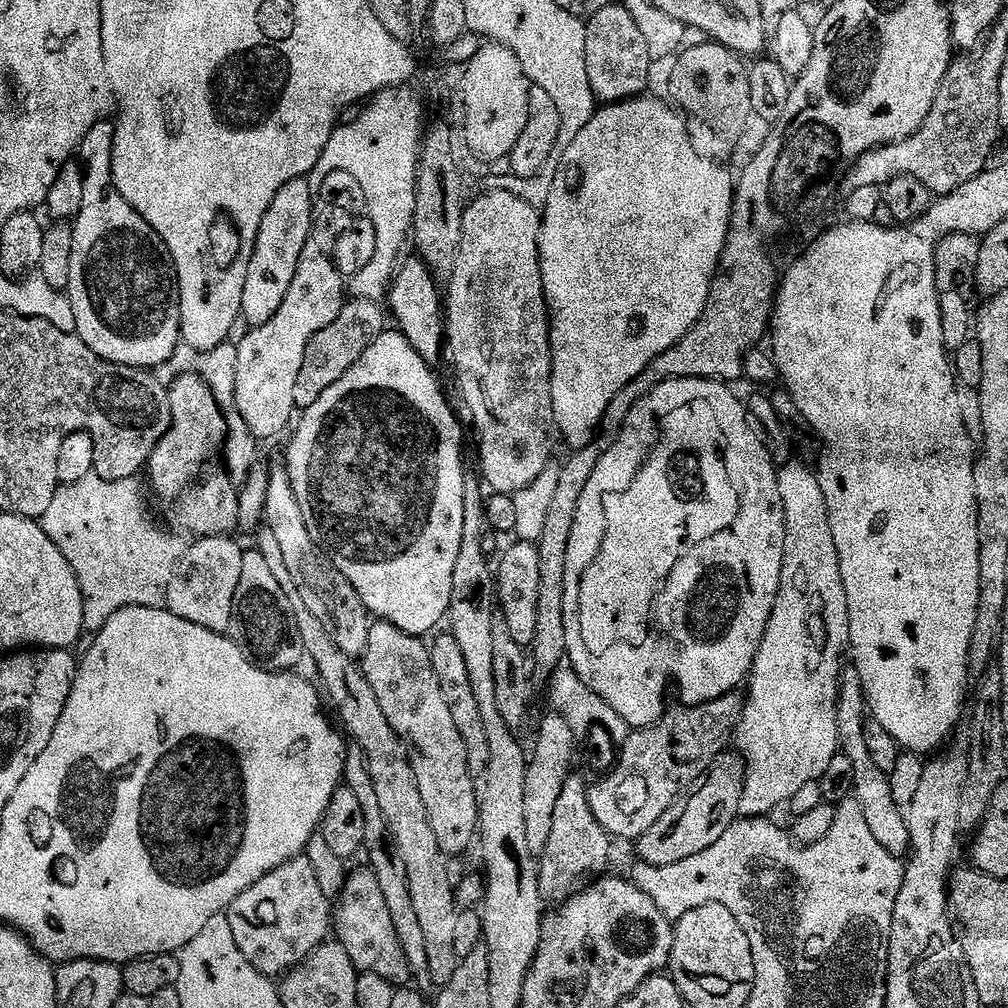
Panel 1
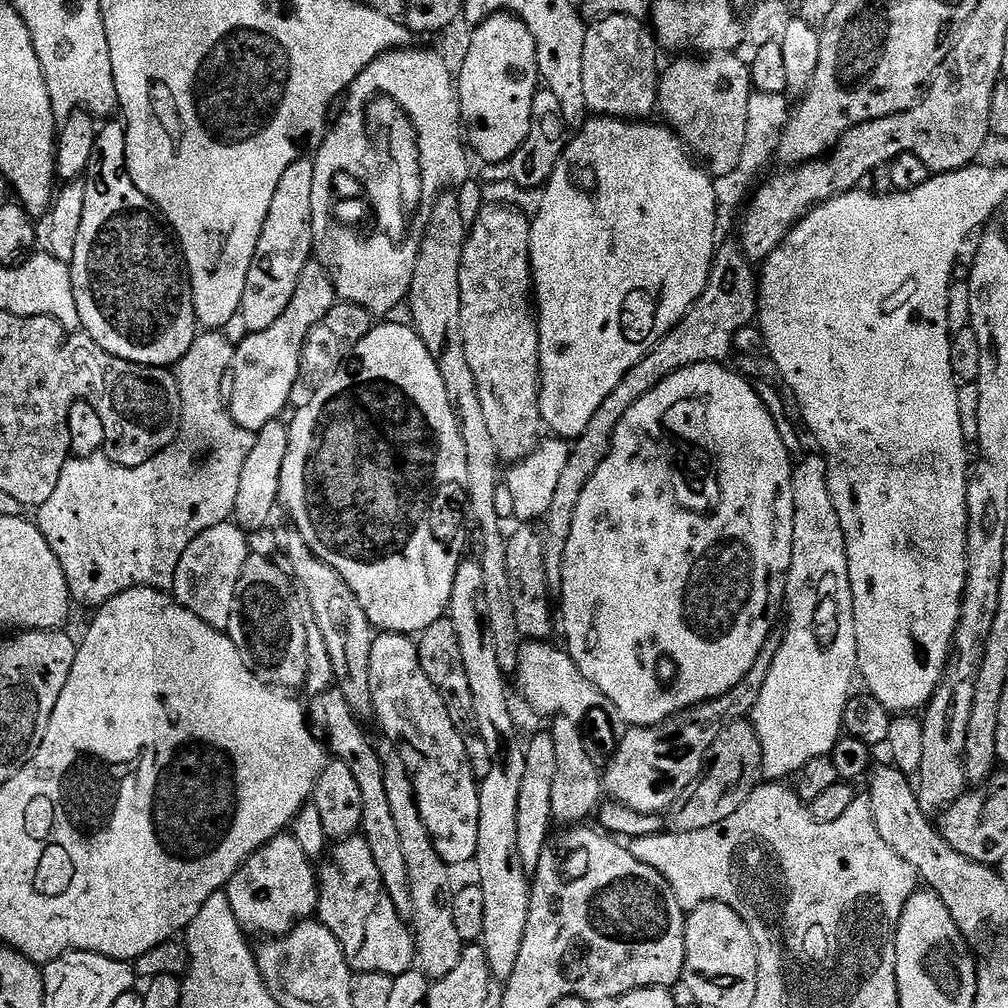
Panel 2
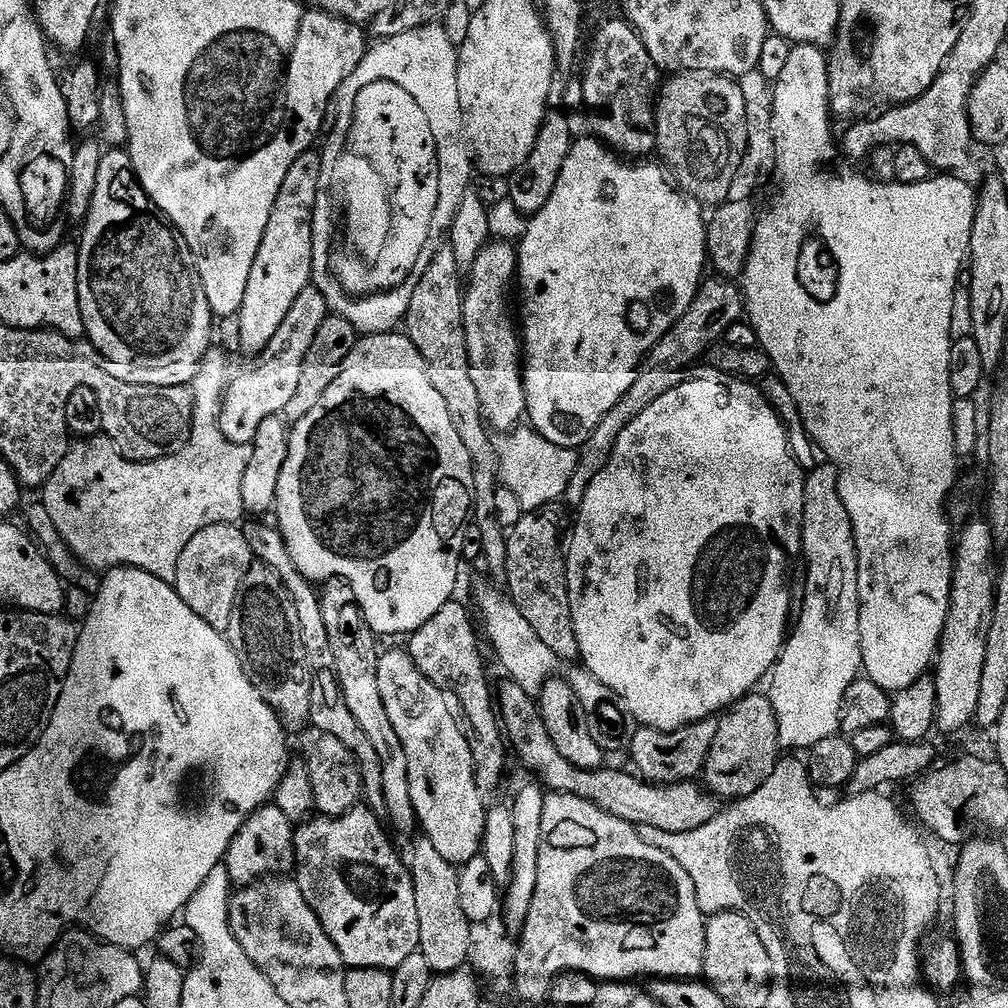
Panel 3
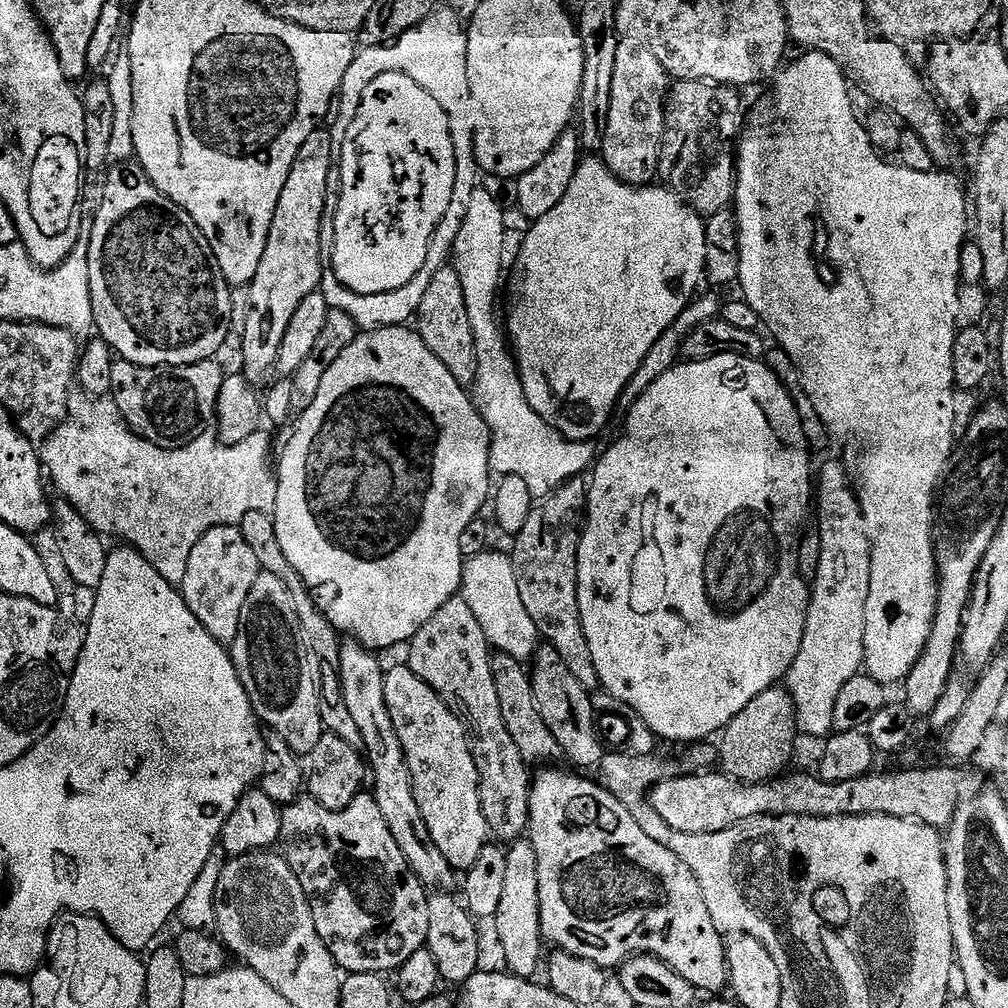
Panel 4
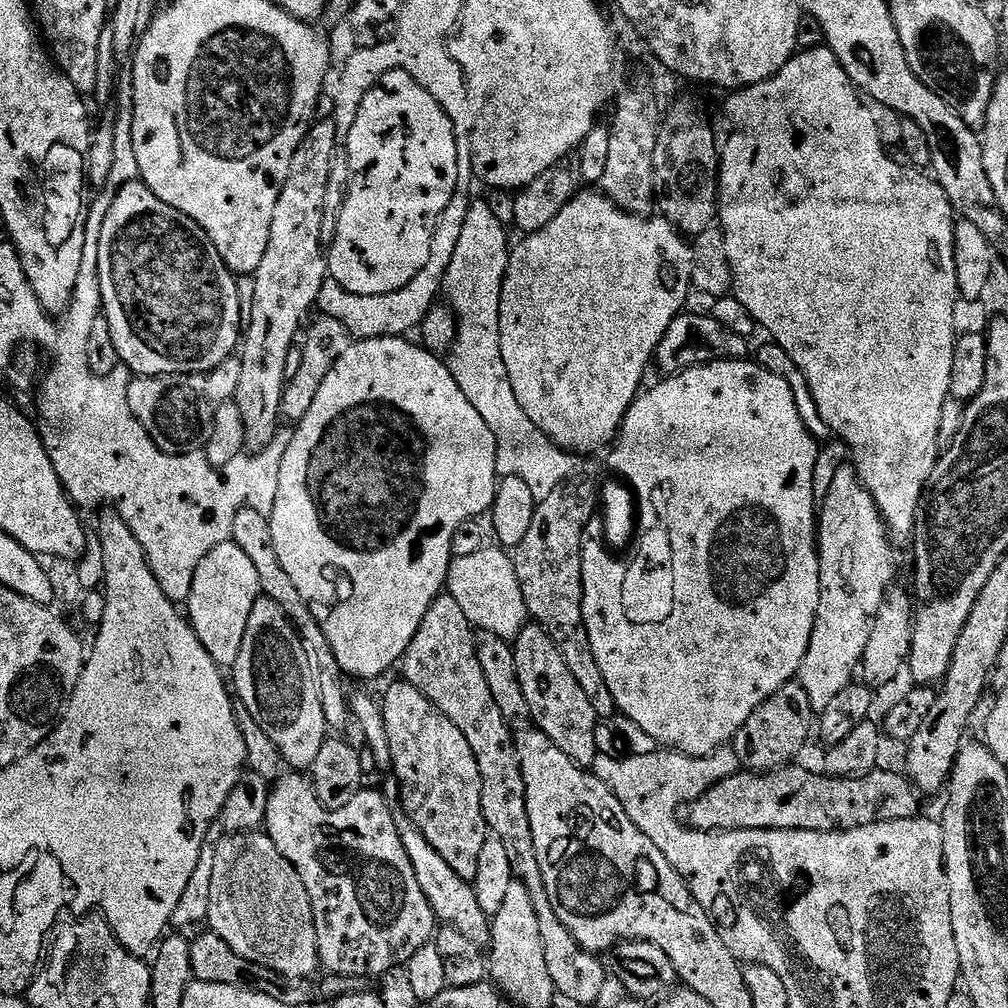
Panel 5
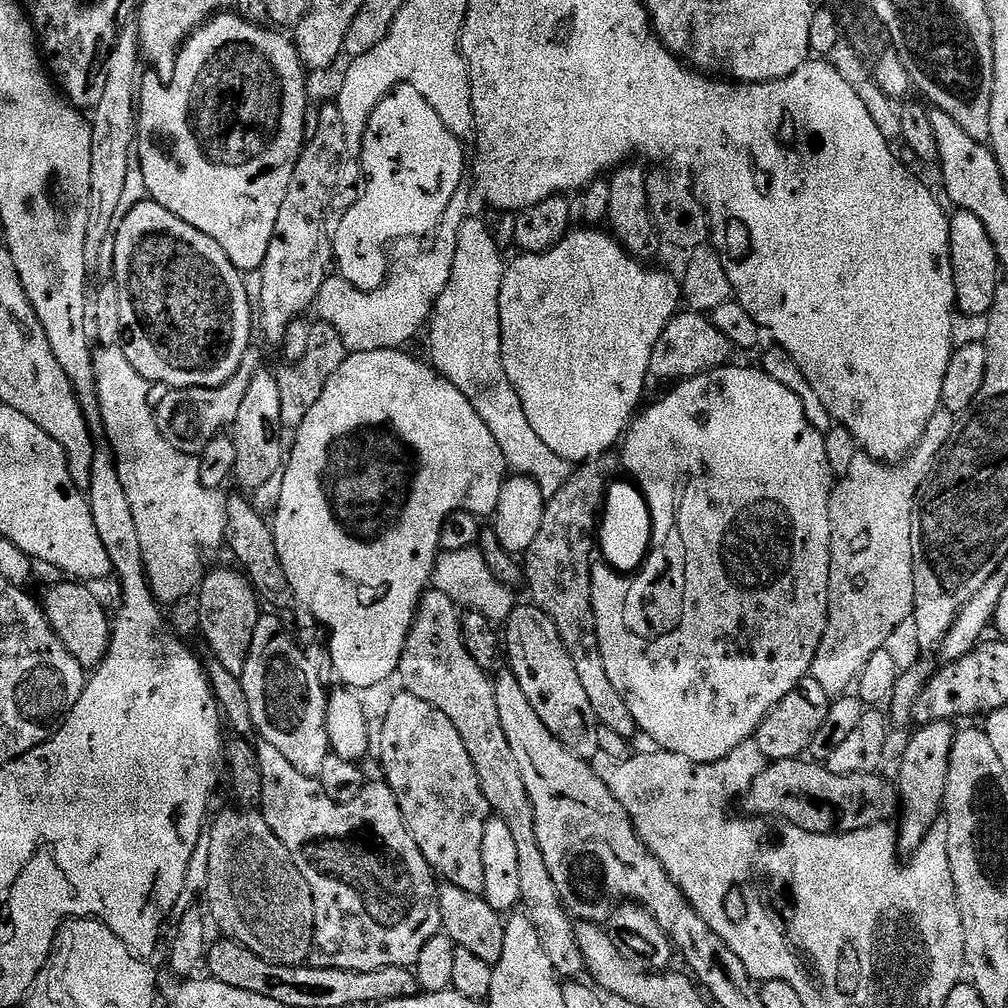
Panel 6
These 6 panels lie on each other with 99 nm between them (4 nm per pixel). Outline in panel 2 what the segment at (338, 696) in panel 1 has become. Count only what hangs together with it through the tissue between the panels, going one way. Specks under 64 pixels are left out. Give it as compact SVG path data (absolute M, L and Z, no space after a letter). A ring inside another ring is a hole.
M386 740L377 743L377 754L383 764L383 782L393 811L394 823L397 824L398 838L401 839L402 851L406 857L406 866L410 875L410 894L413 900L413 916L410 927L416 942L416 959L419 971L435 982L446 978L459 964L464 954L466 941L460 937L454 926L452 897L454 887L450 882L451 869L442 862L441 856L434 848L433 840L422 822L418 810L413 782L409 778L405 763L398 748Z

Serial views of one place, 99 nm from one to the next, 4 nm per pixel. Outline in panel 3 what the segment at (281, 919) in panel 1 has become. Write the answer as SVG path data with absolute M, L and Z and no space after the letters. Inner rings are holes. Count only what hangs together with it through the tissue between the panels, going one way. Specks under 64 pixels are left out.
M276 806L260 808L240 827L240 832L232 839L226 863L228 877L236 886L252 886L265 878L280 878L283 877L280 876L283 872L291 873L296 866L293 821L288 820L286 814Z

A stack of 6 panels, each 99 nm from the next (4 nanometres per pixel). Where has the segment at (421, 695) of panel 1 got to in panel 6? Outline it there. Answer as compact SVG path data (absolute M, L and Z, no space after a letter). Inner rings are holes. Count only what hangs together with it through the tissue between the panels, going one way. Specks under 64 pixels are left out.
M405 691L398 694L398 698L394 698L394 703L390 706L384 723L379 725L378 732L380 760L384 763L383 779L398 802L398 810L418 850L422 850L422 858L426 858L433 873L441 881L458 886L458 890L483 893L486 870L482 866L482 834L486 822L490 819L490 809L482 794L474 762L470 762L470 754L466 754L466 742L462 742L462 734L454 730L454 722L450 722L450 718L446 718L442 710L430 706L430 702L422 702L422 698L414 698L414 694Z

